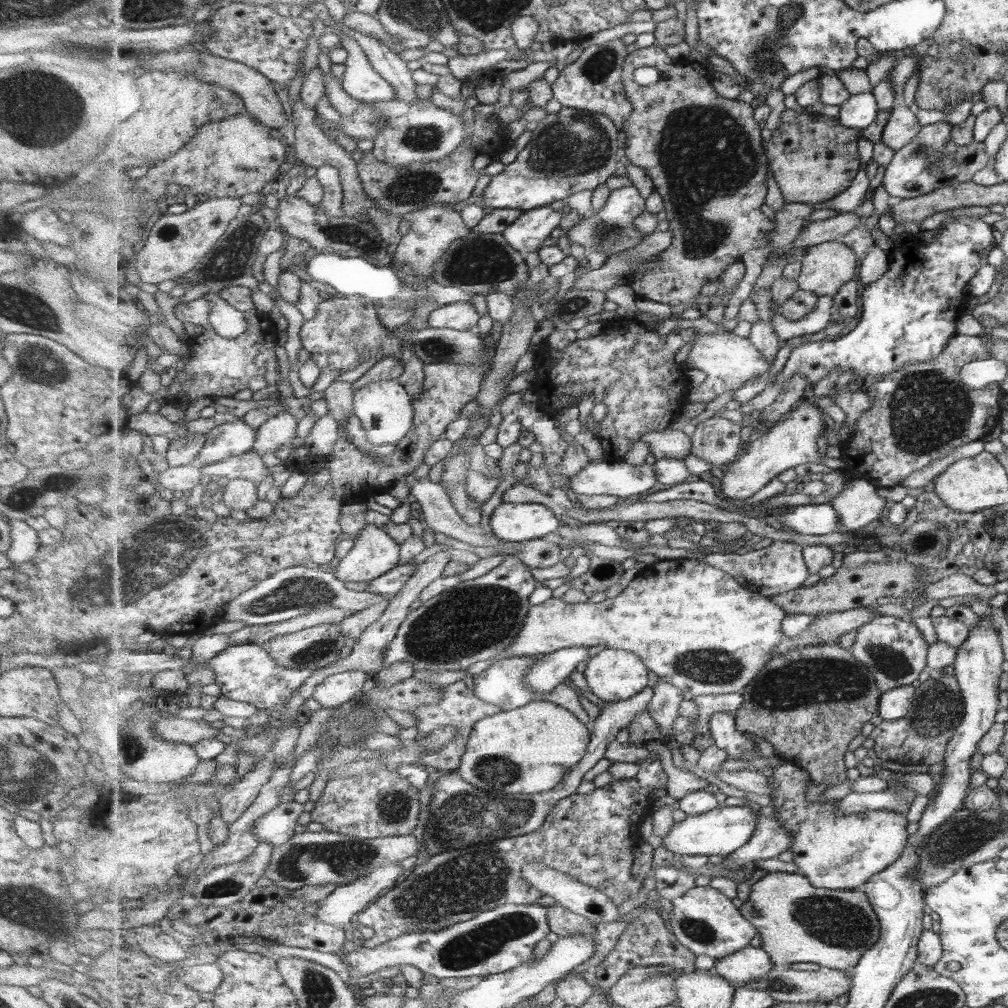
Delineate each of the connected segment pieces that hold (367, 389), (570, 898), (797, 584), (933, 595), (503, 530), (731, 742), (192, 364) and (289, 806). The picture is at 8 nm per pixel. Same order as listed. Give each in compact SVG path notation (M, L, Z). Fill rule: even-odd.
M398 379L378 380L354 392L354 414L360 419L360 424L366 433L366 440L374 445L399 444L413 428L414 406L413 398L407 392L404 384Z
M529 862L522 868L522 875L526 878L529 885L539 889L542 894L549 895L555 902L571 912L586 916L594 923L597 922L617 922L619 920L619 905L606 893L598 888L593 888L583 884L580 880L563 874L541 862Z
M783 540L774 541L766 548L751 549L746 554L735 554L734 552L729 554L715 553L711 554L711 556L696 559L727 572L751 592L769 598L801 588L811 574L809 573L809 565L805 563L804 548Z
M957 573L937 583L925 585L925 597L929 600L943 600L955 596L973 596L979 601L989 602L997 596L992 586L975 582L973 578Z
M501 502L491 514L489 524L501 540L523 543L556 532L562 522L544 504Z
M716 712L712 714L707 727L714 744L726 750L729 759L740 759L745 753L761 756L756 744L736 727L735 713Z
M231 286L223 290L223 298L231 298L233 304L239 304L239 310L247 310L249 330L237 338L225 338L217 334L216 329L210 323L212 304L205 297L194 299L186 303L179 303L175 306L174 314L179 321L189 324L199 324L203 328L202 333L191 345L191 357L184 362L185 366L178 374L177 381L181 384L182 390L194 400L200 396L235 396L237 392L245 390L249 382L257 376L262 376L273 386L279 380L279 369L277 368L277 356L275 346L279 340L281 324L256 307L252 299L252 288L243 286Z
M294 799L283 800L277 808L257 820L253 831L260 843L273 844L275 847L283 846L295 835L299 816L303 812L305 812L303 803Z

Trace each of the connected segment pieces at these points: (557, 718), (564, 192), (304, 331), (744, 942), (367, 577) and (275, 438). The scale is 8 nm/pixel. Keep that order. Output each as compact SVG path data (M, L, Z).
M547 700L537 701L480 720L457 771L486 791L544 793L553 790L584 759L591 739L592 729L574 712Z
M562 107L538 124L531 141L518 154L516 161L491 178L479 200L493 210L529 211L550 206L555 200L564 200L581 190L594 191L616 174L619 166L617 152L621 149L622 139L621 131L609 117Z
M353 295L332 296L322 302L313 320L307 320L300 330L304 348L321 371L347 372L359 368L363 362L395 357L402 359L403 342L380 319L377 308L369 298Z
M697 885L683 896L674 898L672 909L667 916L670 930L681 944L690 948L696 955L703 954L714 960L739 952L748 947L757 936L757 927L733 904L733 899L721 894L710 885Z
M367 523L355 538L354 546L336 566L338 580L366 582L376 580L400 566L402 542L395 540L378 524Z
M275 414L256 430L256 441L252 450L256 450L261 456L267 452L275 452L279 446L295 438L298 422L291 414Z

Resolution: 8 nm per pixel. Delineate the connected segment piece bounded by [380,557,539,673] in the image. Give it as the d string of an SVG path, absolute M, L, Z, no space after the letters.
M507 557L487 576L461 582L413 610L401 624L397 638L384 650L382 667L410 662L415 670L464 670L471 664L490 661L509 648L521 633L532 608L530 597L538 581L533 570L517 557Z

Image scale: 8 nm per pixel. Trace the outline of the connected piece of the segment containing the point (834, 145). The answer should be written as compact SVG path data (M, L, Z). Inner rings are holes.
M804 111L790 124L779 120L778 128L766 147L770 170L784 201L810 205L823 203L845 192L861 170L857 142L857 129L845 127L838 119L823 114Z

